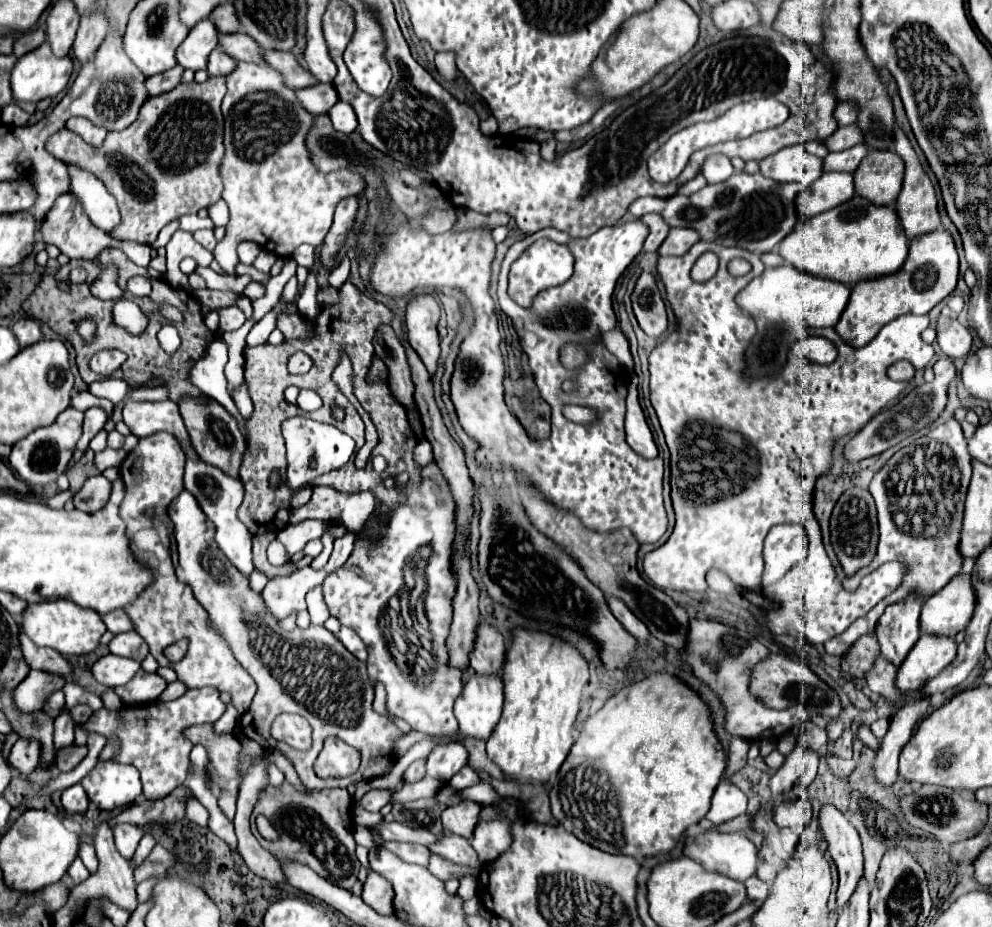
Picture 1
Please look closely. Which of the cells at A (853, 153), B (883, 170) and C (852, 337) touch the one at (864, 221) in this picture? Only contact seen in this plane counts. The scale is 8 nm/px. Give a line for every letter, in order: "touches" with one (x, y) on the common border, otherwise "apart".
A: apart
B: touches (871, 201)
C: touches (888, 273)

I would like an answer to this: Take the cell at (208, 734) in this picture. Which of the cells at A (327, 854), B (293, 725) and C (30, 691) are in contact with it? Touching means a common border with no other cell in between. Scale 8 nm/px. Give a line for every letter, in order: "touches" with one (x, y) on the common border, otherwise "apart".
A: apart
B: apart
C: apart

